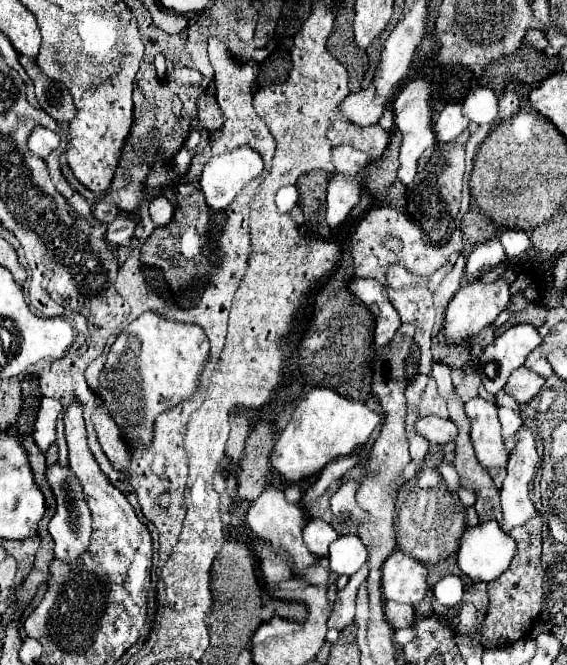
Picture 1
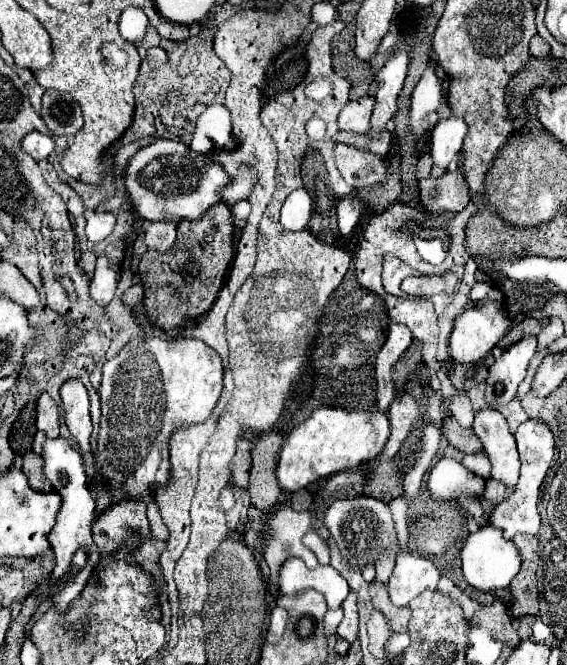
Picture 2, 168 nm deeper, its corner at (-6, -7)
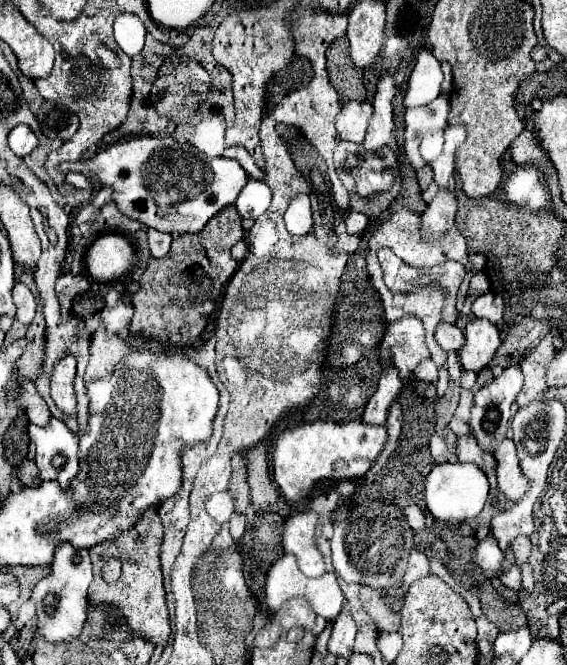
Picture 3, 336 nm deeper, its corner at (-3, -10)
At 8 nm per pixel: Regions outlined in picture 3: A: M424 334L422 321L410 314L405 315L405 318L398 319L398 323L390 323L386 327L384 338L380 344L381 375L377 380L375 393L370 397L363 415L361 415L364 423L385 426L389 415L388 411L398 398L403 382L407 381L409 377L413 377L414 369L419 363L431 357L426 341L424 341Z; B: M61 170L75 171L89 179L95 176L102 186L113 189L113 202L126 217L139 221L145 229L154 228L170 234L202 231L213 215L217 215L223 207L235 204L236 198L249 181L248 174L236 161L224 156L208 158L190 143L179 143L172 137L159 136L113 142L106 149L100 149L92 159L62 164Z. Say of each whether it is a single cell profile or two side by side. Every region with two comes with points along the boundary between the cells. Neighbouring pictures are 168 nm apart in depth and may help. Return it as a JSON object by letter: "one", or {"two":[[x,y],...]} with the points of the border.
{"A":{"two":[[382,365],[385,362],[390,362],[404,380]]},"B":"one"}

